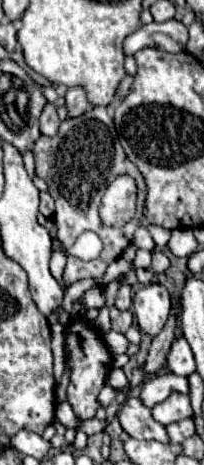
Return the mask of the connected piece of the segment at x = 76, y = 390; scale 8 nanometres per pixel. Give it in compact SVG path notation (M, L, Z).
M73 319L71 325L67 327L65 361L71 369L71 381L69 381L69 387L67 387L69 403L73 405L73 411L77 413L77 417L93 419L95 411L99 409L97 395L99 395L101 387L105 385L107 373L111 369L111 353L107 351L107 347L101 341L99 333L95 329L91 329L87 323L83 323L81 319Z

